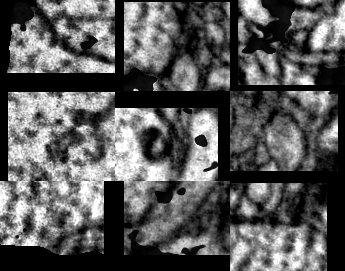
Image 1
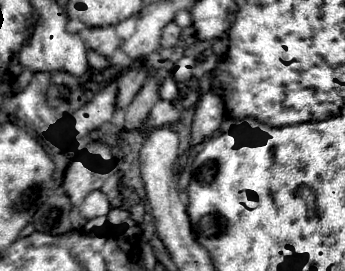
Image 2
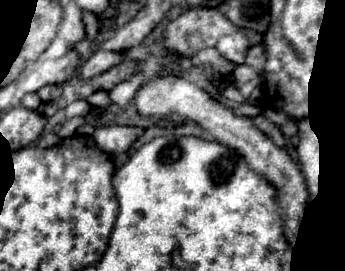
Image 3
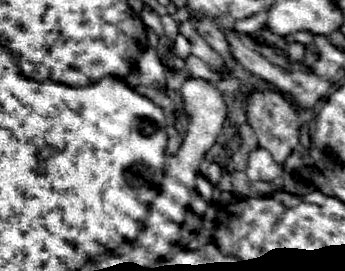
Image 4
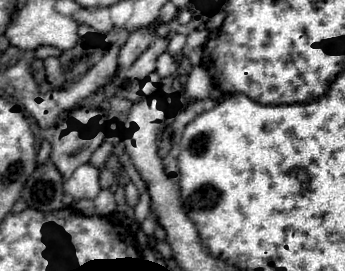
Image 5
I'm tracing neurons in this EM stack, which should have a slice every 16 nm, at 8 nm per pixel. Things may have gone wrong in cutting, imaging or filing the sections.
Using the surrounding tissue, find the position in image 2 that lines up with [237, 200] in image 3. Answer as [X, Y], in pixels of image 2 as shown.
[240, 248]

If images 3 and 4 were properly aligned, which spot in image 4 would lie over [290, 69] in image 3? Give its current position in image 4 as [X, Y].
[259, 221]

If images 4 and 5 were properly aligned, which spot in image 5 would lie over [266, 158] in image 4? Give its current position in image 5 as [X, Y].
[78, 174]

